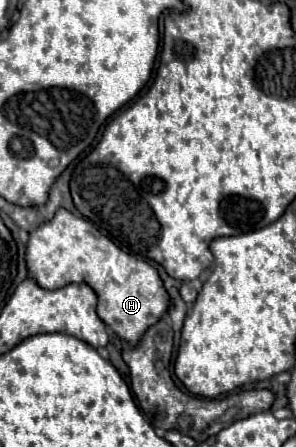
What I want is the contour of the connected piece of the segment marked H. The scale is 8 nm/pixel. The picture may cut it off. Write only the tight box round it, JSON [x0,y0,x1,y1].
[26,208,172,346]

